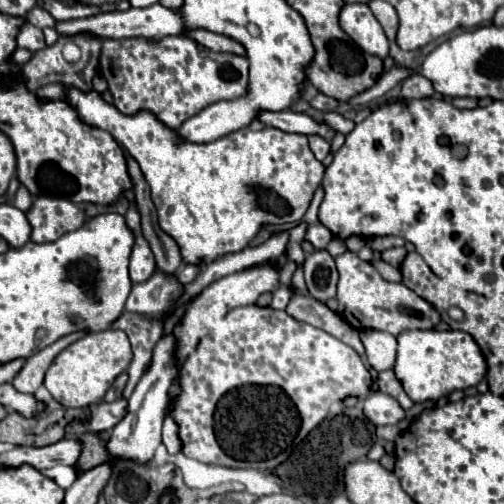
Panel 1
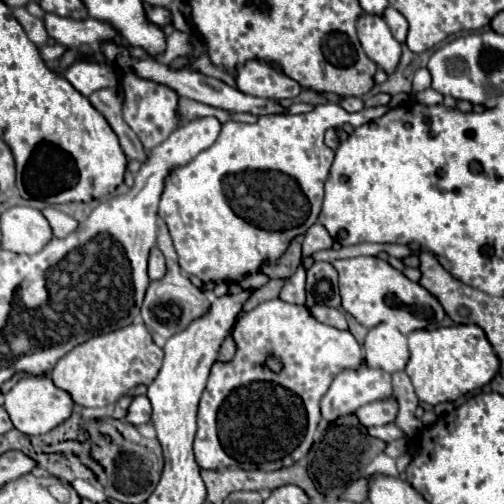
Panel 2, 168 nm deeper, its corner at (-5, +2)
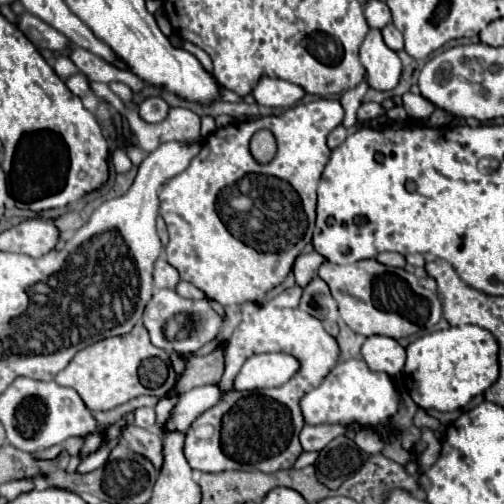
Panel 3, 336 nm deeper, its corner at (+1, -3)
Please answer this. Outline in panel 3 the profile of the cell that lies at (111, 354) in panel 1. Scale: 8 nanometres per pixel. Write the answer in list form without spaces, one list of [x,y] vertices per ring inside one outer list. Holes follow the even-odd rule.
[[[134,326],[134,330],[132,330],[130,334],[114,336],[114,338],[104,338],[104,340],[100,340],[100,342],[92,344],[92,346],[86,346],[84,350],[80,350],[80,352],[70,360],[70,364],[68,364],[68,366],[66,366],[66,368],[56,376],[56,382],[58,382],[60,386],[70,386],[70,388],[78,390],[80,398],[86,402],[86,408],[90,408],[92,412],[116,408],[116,406],[126,404],[128,400],[132,400],[132,398],[136,398],[136,396],[152,395],[162,397],[175,385],[176,374],[172,369],[170,362],[170,372],[168,373],[166,382],[164,382],[158,390],[148,390],[148,388],[144,388],[144,386],[140,384],[140,380],[138,380],[138,366],[140,366],[140,362],[142,362],[144,358],[150,358],[150,356],[158,356],[158,358],[162,358],[162,360],[168,360],[168,358],[170,358],[168,352],[164,352],[164,350],[156,348],[156,346],[150,342],[148,330],[146,330],[144,326]]]

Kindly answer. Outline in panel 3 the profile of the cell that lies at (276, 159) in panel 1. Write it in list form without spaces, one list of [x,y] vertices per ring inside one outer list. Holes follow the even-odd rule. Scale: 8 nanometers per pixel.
[[[318,98],[308,104],[292,106],[280,116],[266,116],[252,122],[236,122],[216,128],[200,144],[200,152],[192,164],[160,190],[160,214],[170,234],[166,260],[180,272],[180,278],[192,282],[210,300],[216,300],[222,306],[256,302],[266,292],[280,286],[292,270],[294,260],[312,240],[316,220],[316,186],[330,158],[326,138],[342,122],[342,118],[344,108],[338,98]],[[260,128],[274,130],[274,138],[278,142],[278,154],[270,164],[258,164],[248,150],[252,134]]]

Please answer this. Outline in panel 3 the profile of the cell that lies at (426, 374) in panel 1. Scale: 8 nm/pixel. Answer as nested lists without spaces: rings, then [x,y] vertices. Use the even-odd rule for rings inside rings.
[[[468,324],[468,326],[458,326],[458,328],[448,328],[448,330],[438,330],[438,332],[426,334],[422,338],[416,338],[406,348],[406,354],[408,354],[406,366],[404,366],[406,388],[412,396],[412,400],[424,410],[452,412],[464,409],[478,395],[481,395],[484,401],[486,400],[486,390],[498,380],[498,342],[488,330],[484,330],[480,326]]]

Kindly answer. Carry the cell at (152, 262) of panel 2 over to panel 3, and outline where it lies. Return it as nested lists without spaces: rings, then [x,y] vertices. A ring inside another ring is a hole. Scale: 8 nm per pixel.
[[[160,258],[154,268],[154,286],[156,288],[176,288],[178,282],[180,282],[178,270],[172,268],[164,258]]]

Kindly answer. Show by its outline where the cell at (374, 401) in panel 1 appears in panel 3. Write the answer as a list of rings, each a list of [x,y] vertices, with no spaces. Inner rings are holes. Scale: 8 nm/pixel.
[[[328,424],[304,426],[300,432],[300,444],[306,452],[322,450],[330,440],[334,440],[336,436],[340,436],[344,432],[346,432],[344,426],[328,426]]]

